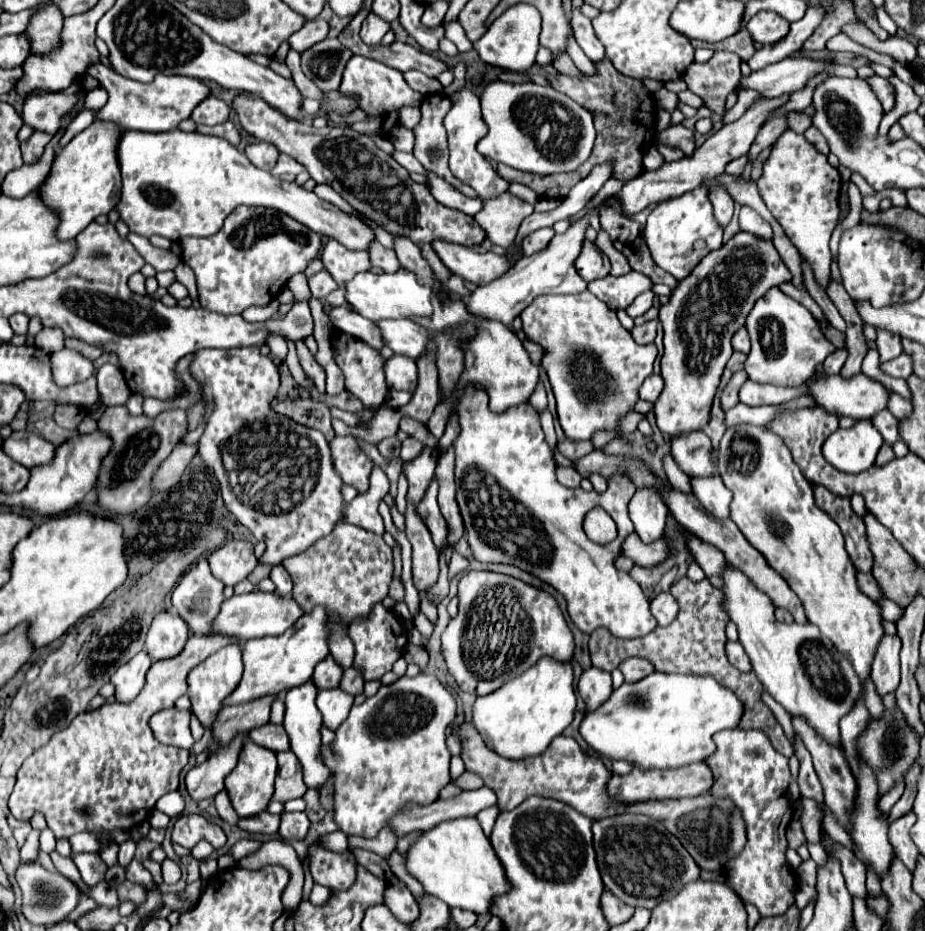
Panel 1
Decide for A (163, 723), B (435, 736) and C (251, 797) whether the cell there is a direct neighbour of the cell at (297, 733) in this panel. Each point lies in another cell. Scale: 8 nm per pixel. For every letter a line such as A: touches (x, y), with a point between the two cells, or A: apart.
A: apart
B: touches (324, 761)
C: apart

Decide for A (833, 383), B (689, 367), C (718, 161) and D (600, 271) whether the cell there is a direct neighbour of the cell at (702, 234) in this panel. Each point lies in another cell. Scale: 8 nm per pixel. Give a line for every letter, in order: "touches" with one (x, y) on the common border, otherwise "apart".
A: apart
B: touches (699, 262)
C: touches (681, 194)
D: apart

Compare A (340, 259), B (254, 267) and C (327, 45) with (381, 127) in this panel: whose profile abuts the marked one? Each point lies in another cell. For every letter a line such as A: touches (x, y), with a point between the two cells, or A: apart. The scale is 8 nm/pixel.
A: apart
B: apart
C: touches (343, 71)

